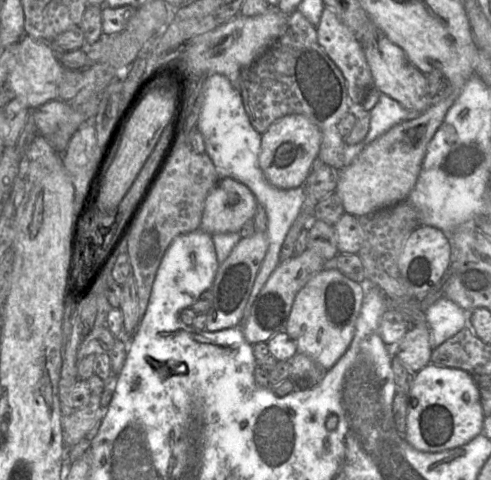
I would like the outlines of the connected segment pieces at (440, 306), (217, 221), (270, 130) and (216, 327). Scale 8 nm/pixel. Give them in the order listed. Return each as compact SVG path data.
M446 296L438 299L425 311L429 326L431 346L437 348L464 327L473 329L471 312L465 312Z
M230 177L220 178L205 200L200 229L210 235L239 232L248 220L254 218L257 206L258 202L248 186Z
M288 114L274 121L262 134L259 165L267 181L281 189L302 187L312 170L321 144L321 132L300 114Z
M258 231L251 237L241 238L225 261L219 265L211 287L213 304L206 314L207 331L220 331L238 327L241 324L249 295L268 251L268 247L269 240L267 233Z

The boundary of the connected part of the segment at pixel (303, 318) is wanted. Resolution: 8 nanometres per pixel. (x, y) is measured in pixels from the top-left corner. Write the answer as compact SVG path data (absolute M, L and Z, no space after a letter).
M338 268L323 269L297 293L285 332L296 342L298 352L312 358L324 370L333 368L348 350L365 294L365 284L355 282Z

